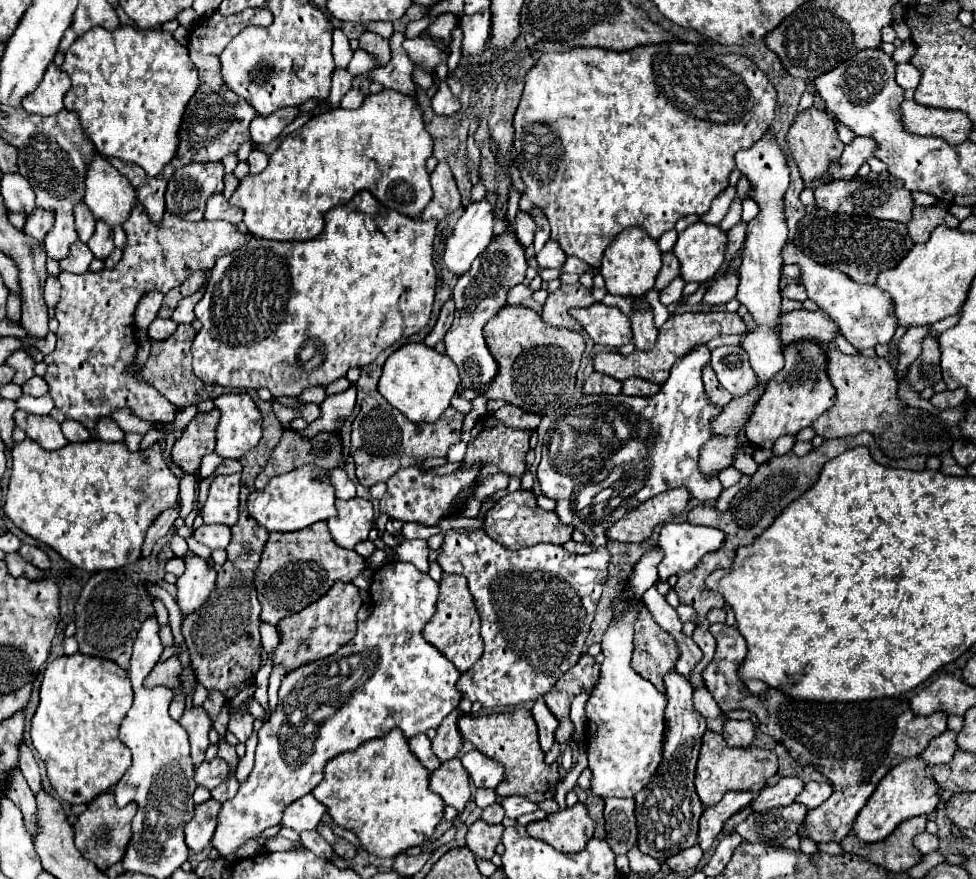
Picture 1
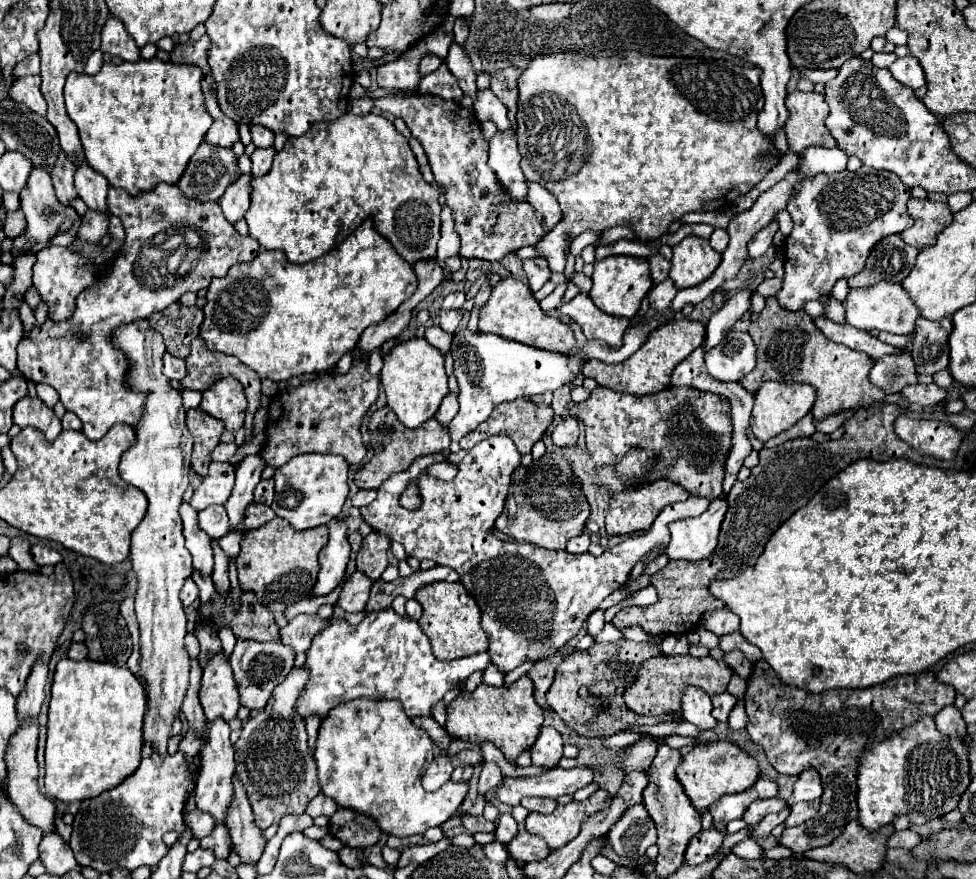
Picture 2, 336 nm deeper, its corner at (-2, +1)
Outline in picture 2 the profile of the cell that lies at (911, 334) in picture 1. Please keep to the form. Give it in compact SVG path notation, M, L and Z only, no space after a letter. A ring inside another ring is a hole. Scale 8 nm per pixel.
M904 350L900 354L890 354L880 358L870 370L870 382L882 388L886 394L894 394L910 384L916 384L918 376L914 372L914 362L910 358L910 352Z

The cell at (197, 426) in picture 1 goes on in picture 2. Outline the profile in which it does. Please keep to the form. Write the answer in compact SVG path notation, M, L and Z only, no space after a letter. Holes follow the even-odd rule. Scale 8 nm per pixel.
M200 408L188 410L188 428L194 436L194 452L192 452L192 470L202 478L208 472L212 462L212 450L218 446L220 436L224 432L222 420L202 412Z

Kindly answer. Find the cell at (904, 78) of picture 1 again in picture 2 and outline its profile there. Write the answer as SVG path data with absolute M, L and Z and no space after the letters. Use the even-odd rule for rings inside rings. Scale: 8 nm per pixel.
M904 56L904 58L898 58L890 68L892 76L902 82L904 86L910 86L910 88L920 88L926 84L924 80L924 72L922 72L922 66L918 64L918 60L914 56Z

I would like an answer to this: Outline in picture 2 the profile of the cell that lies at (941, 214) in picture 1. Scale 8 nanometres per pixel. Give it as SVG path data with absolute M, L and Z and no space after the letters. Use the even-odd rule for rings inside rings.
M908 200L908 214L914 220L914 226L902 232L902 240L918 250L924 246L932 246L936 236L952 224L952 212L948 204L932 202L932 200Z

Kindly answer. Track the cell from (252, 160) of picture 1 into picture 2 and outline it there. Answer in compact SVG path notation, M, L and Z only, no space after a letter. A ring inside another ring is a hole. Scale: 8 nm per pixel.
M256 148L252 158L252 176L262 176L270 170L272 166L272 158L274 158L276 150L274 148Z

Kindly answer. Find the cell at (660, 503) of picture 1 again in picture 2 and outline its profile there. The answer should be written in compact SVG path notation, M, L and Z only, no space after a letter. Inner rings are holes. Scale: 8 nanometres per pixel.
M660 478L656 482L650 482L642 488L636 490L628 490L628 492L620 492L614 494L610 500L610 510L606 514L606 532L608 534L632 534L632 532L644 532L652 526L652 522L656 520L656 516L674 502L682 502L690 496L690 492L686 492L686 488L682 488L676 482L670 482L666 478Z

